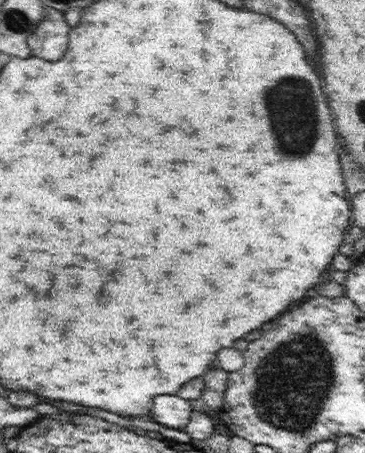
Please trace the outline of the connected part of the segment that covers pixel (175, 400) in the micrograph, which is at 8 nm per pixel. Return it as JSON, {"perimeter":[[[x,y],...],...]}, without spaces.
{"perimeter":[[[165,394],[155,399],[150,419],[161,425],[186,431],[194,413],[188,399],[183,399],[179,395]]]}

